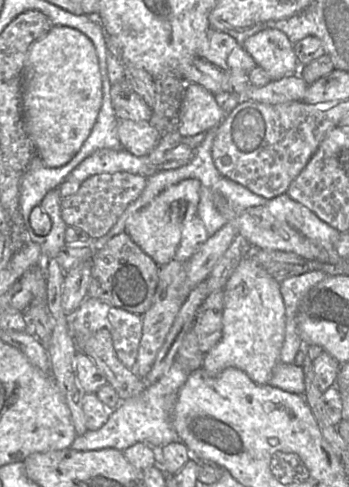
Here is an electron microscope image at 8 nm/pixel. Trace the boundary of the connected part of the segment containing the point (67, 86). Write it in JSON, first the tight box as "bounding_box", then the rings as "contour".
{"bounding_box":[23,26,102,166],"contour":[[[53,26],[48,33],[32,44],[23,70],[25,130],[35,146],[36,156],[46,166],[64,166],[76,155],[97,120],[102,98],[102,79],[97,53],[85,34],[67,26]]]}

